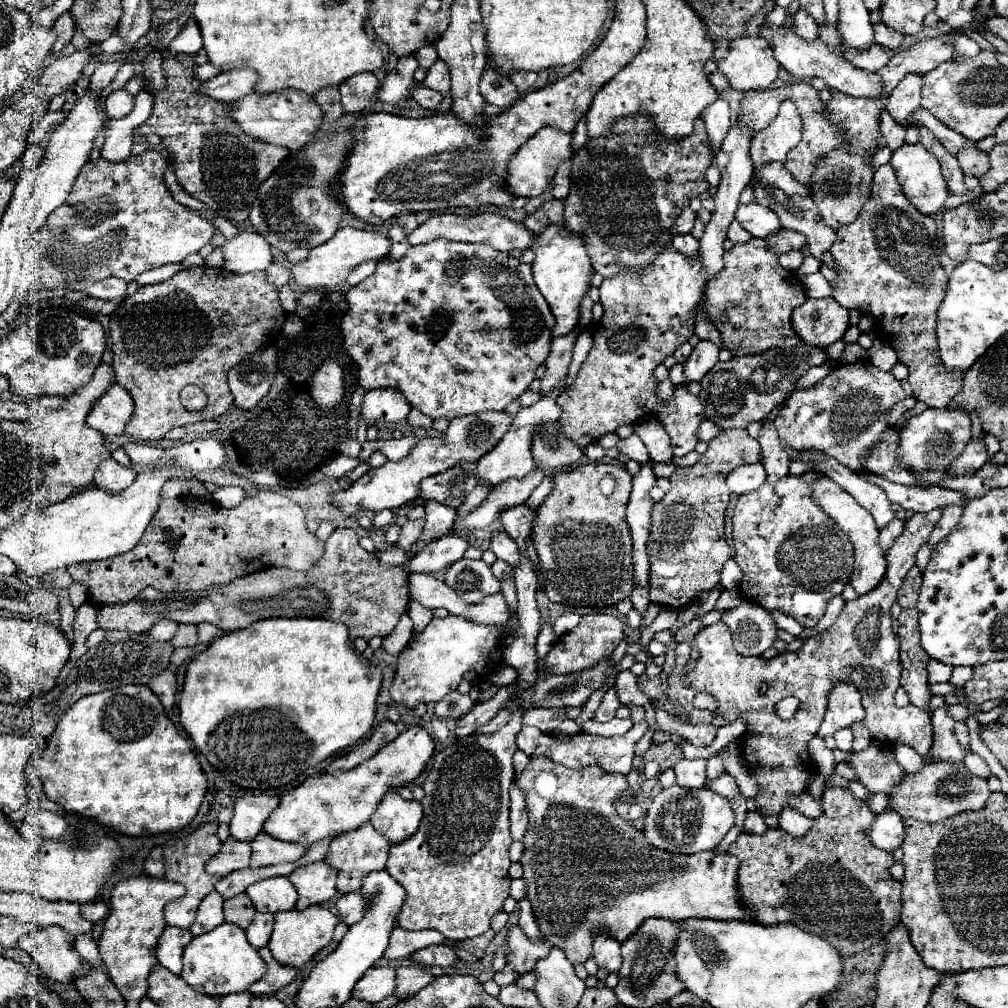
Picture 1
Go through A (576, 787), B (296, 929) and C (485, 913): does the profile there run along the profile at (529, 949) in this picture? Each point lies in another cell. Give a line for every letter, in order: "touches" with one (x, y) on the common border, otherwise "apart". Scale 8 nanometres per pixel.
A: touches (547, 940)
B: apart
C: apart

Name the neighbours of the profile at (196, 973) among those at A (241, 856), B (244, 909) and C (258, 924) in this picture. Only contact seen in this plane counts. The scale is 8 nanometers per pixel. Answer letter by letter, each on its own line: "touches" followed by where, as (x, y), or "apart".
A: apart
B: touches (235, 924)
C: touches (249, 941)

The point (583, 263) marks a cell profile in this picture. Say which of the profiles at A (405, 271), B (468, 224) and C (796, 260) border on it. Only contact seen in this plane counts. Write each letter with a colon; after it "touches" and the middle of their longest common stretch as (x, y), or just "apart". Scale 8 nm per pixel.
A: touches (543, 298)
B: touches (534, 242)
C: apart

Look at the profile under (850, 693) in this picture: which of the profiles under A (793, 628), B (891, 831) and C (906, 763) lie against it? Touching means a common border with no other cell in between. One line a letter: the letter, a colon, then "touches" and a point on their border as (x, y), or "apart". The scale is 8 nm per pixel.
A: apart
B: apart
C: apart

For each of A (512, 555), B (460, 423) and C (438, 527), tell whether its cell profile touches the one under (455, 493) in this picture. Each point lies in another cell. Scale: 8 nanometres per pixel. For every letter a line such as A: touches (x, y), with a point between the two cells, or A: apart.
A: apart
B: touches (433, 475)
C: touches (440, 502)

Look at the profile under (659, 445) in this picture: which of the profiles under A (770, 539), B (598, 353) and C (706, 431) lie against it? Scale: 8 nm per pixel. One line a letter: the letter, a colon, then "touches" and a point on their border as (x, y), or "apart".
A: apart
B: touches (663, 426)
C: apart

